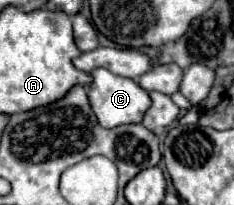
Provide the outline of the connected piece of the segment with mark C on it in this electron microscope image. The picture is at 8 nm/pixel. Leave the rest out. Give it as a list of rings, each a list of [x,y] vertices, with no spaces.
[[[95,68],[95,72],[91,72],[91,78],[93,80],[87,86],[87,96],[89,96],[91,108],[93,108],[99,124],[103,128],[115,128],[121,124],[131,124],[131,122],[143,120],[143,114],[151,106],[151,98],[137,82],[133,82],[131,78],[115,76],[107,68]]]

